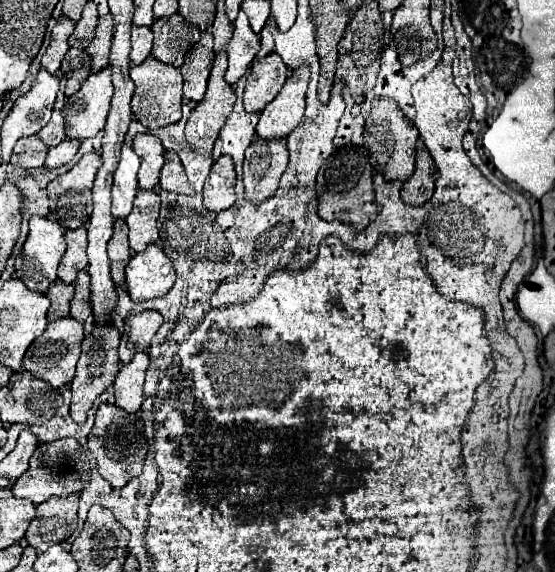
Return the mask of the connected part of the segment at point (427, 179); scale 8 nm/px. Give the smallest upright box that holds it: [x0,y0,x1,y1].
[402,142,438,206]

